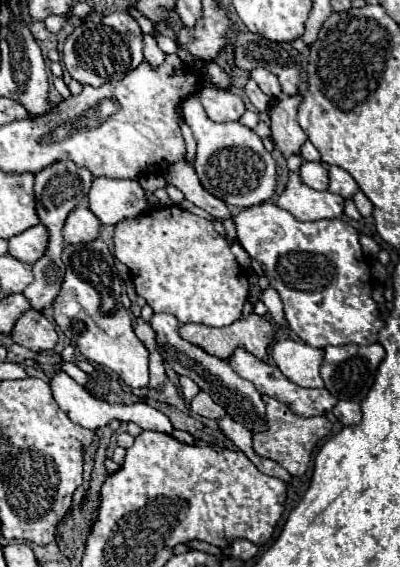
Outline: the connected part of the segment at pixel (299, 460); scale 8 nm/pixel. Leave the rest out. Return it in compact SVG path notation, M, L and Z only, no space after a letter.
M264 396L264 402L266 402L266 414L268 414L268 430L262 432L262 434L254 434L252 440L254 440L256 454L278 462L292 476L302 476L310 466L310 460L312 460L316 444L330 434L332 424L328 422L326 416L314 416L314 418L296 416L284 404L280 404L274 398L266 398Z

